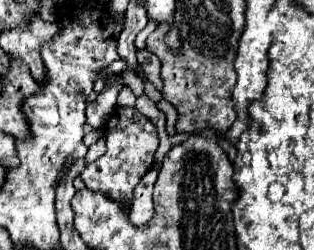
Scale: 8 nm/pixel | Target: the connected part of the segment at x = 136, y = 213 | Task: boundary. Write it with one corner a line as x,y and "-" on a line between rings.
151,169
149,173
145,173
145,177
141,179
141,183
137,185
135,191
135,203
129,211
129,223
135,227
143,227
151,221
153,217
153,201
151,201
151,193
153,193
153,185
157,179
157,169

